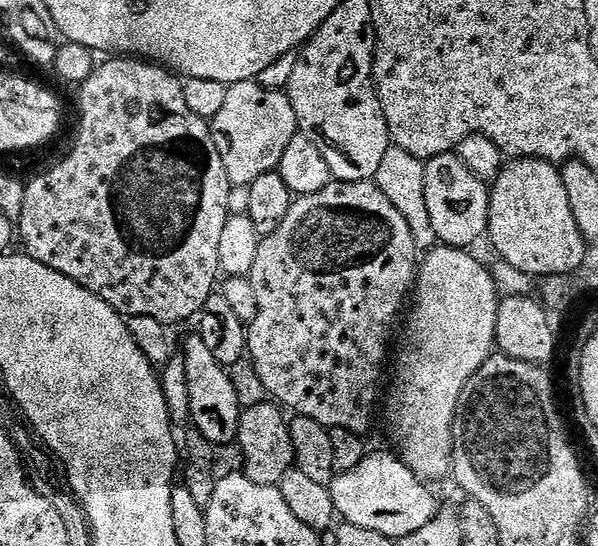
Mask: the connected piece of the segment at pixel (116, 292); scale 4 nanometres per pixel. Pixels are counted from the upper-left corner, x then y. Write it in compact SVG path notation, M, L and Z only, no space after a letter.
M139 57L109 59L112 60L109 63L101 62L92 76L85 83L79 84L80 128L76 131L76 144L73 145L72 152L45 175L36 175L32 180L27 180L26 202L22 205L22 217L18 220L18 239L19 242L20 239L24 242L23 250L31 259L46 265L46 269L54 269L54 273L62 273L62 277L70 277L70 281L82 285L82 289L106 301L106 305L114 308L119 315L154 317L154 321L169 325L184 323L187 319L195 320L218 287L216 275L221 274L218 249L222 233L226 230L226 221L233 210L234 188L230 177L226 177L222 153L218 153L218 145L214 145L209 120L198 117L198 113L190 113L186 105L183 82L173 72Z

